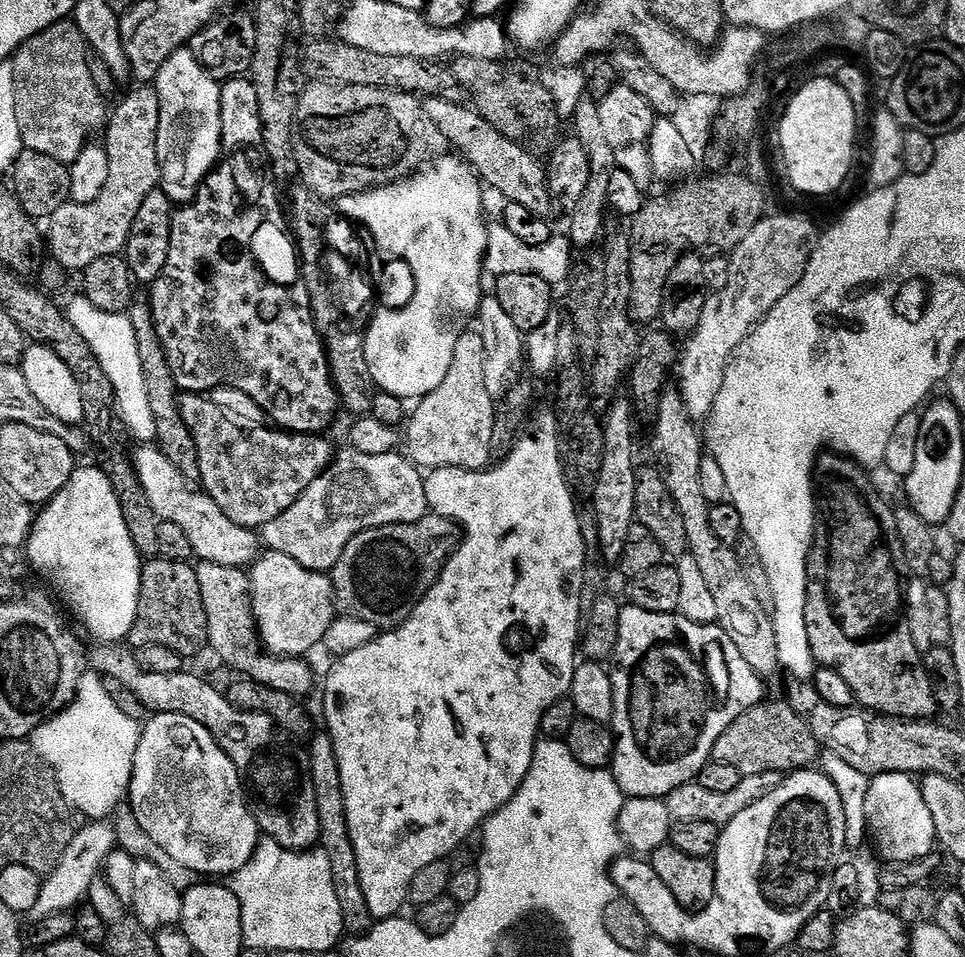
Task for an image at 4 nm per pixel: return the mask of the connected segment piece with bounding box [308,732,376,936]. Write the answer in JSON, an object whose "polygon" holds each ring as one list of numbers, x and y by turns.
{"polygon":[[321,732,308,746,311,758,311,776,318,798,318,816,320,828,320,848,330,860,331,873,334,875,334,890,338,904,342,909,345,931,352,936,364,935,371,931,376,923,370,914,370,908,362,894,361,879,358,878,357,854,354,852,353,840,346,822,345,795,342,794,341,772,338,770,337,755,334,754,333,740,326,732]]}

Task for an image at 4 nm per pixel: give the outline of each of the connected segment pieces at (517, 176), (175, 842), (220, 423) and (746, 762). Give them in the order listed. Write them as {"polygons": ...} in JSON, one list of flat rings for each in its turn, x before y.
{"polygons":[[[429,96,423,101,430,122,438,126,449,145,472,165,472,171,487,187,489,184,494,191,501,192,505,201,512,201,526,206,532,212,541,213,542,202,549,201,550,198,545,165,539,164,524,149,523,143,511,140,506,134,500,133,486,118,480,116,475,107,463,108,462,105,463,103,455,100,443,100,437,96]],[[157,712,151,719,143,725,140,733,126,797,127,803,132,803,136,824,174,863,192,872,201,872,204,878,230,878,250,862,262,839,238,770,206,726,182,714]],[[186,392,178,401,182,422,186,422,186,430,190,430,194,446,198,446,199,483,208,497,218,504,222,514,238,526,263,529,265,524,274,522,274,518,290,510,290,506,308,489,310,482,314,482,327,468,332,467,334,447,330,441,323,440,323,435,273,430,268,426,257,426,251,431,244,431,226,422,222,411,207,395]],[[766,700,758,706,742,713,729,728,724,731,714,742,712,751,712,760,718,763,726,763,738,770,741,777,753,776,754,774,766,774,767,772,779,772,781,774,790,774,794,771,803,771,809,769,816,758,819,759,820,747,814,734,812,734,807,722,801,717,791,703,770,702]]]}

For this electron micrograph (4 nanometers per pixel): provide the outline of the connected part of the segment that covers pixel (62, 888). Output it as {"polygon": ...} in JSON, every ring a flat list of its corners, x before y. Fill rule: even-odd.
{"polygon":[[88,822,75,833,73,841,62,855,62,860,52,873,46,876,40,888,38,902,32,907,30,913,33,921,45,920,59,912,72,912,85,903,92,884,101,875,104,861,111,852,118,847,116,832,108,822]]}

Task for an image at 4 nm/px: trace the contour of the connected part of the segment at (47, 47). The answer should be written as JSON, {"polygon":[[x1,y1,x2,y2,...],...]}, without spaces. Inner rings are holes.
{"polygon":[[72,18,59,20,16,49,16,55,11,57,14,109,17,110,18,129,27,151,46,154,70,166,89,143,88,135,107,125,110,108,104,105,96,89,88,56,88,43]]}

